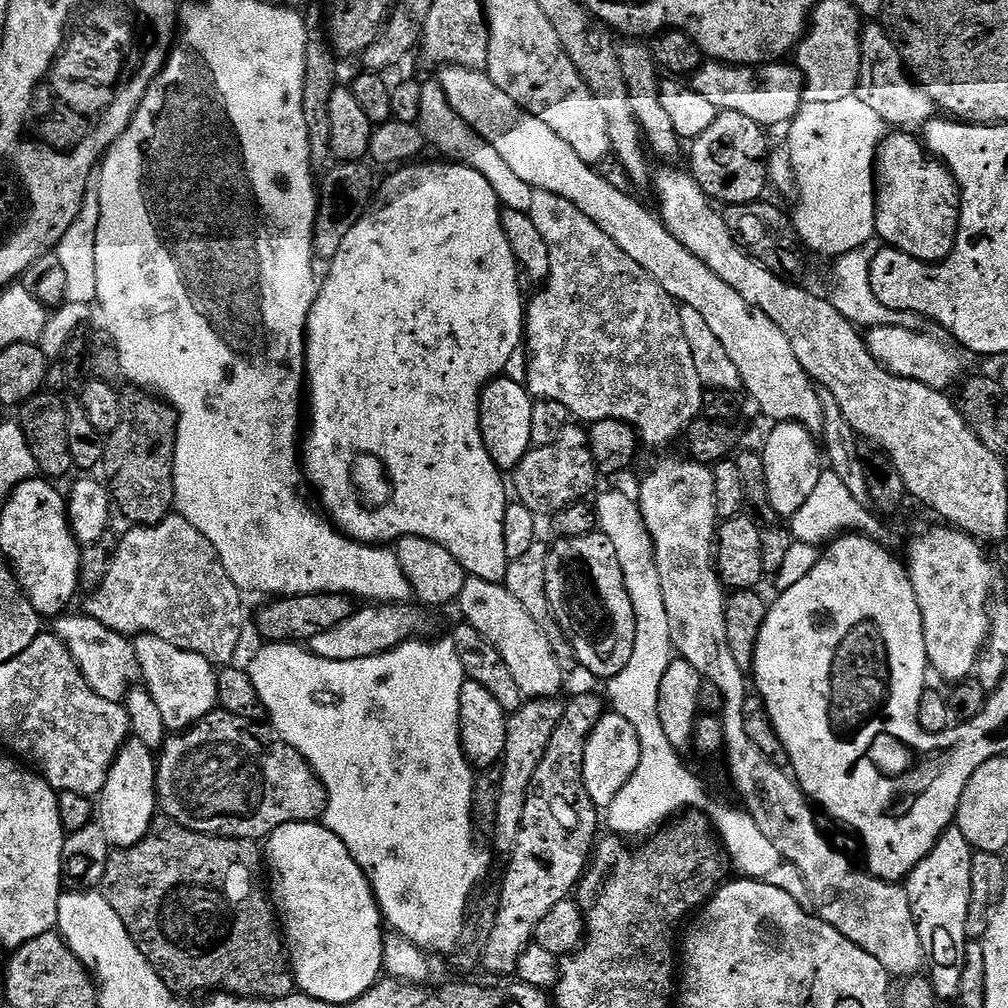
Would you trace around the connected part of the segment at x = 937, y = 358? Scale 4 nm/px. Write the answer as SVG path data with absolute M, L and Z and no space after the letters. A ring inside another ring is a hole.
M879 324L869 327L864 337L868 352L888 371L907 380L922 382L936 391L947 391L962 372L959 358L940 341L926 334L902 326Z

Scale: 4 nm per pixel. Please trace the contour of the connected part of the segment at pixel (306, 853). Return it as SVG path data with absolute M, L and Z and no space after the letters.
M320 822L283 824L267 836L264 846L268 872L272 875L275 915L282 929L282 940L286 945L295 987L305 996L318 998L322 1002L334 1002L338 1006L366 994L366 990L370 990L382 976L386 928L382 923L380 905L376 903L376 895L372 892L372 883L358 862L354 862L342 838L338 838Z

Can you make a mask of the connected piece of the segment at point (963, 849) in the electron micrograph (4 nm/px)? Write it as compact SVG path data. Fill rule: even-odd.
M953 824L940 836L934 850L914 868L904 882L915 922L921 932L921 953L954 954L960 960L968 946L967 932L971 867L974 851L959 828Z

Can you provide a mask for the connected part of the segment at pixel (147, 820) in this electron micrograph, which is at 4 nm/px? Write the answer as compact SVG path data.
M135 738L129 739L117 753L96 806L97 821L113 849L134 846L152 831L158 816L157 763L154 752Z

